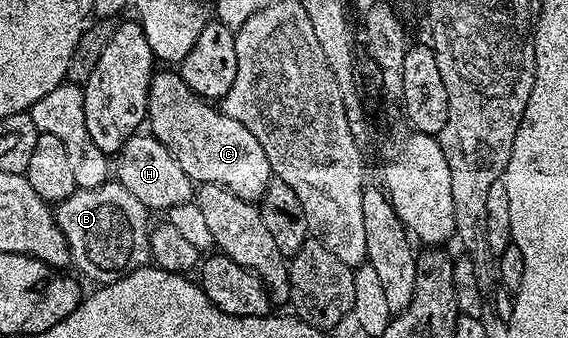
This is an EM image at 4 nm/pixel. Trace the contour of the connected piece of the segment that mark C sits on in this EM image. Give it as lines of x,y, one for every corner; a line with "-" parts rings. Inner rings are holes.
158,71
151,77
146,116
149,132
170,149
191,179
208,185
222,185
232,191
232,195
251,203
261,202
272,174
270,160
264,155
264,147
260,147
260,139
256,139
244,123
236,123
236,119
222,112
221,108
214,106
213,109
210,103
193,93
182,82
181,72

